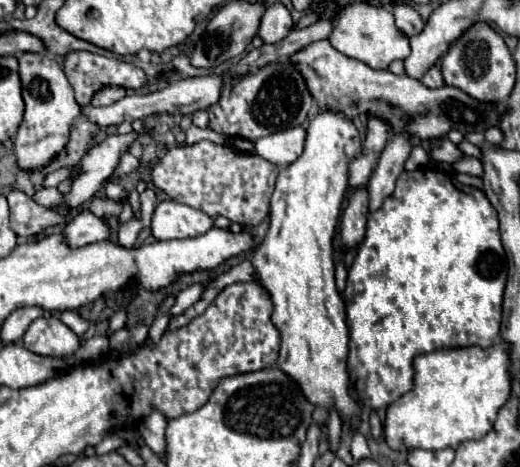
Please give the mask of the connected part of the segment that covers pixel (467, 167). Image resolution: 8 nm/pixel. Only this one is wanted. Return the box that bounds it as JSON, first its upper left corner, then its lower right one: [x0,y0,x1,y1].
[453,157,483,177]

